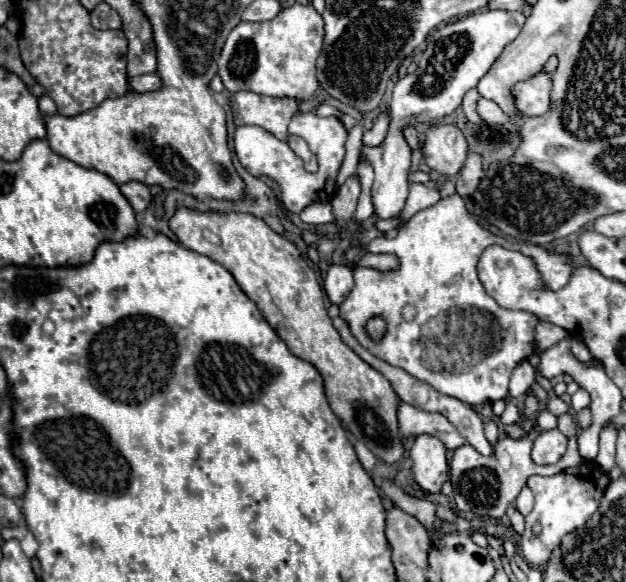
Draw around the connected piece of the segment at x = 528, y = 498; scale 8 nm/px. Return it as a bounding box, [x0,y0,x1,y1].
[516,487,534,517]

